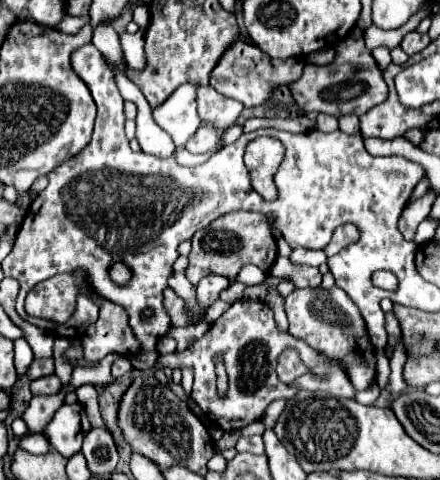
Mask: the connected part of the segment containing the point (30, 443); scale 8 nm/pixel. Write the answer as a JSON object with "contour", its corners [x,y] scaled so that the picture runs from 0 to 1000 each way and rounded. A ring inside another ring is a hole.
{"contour":[[[84,904],[84,908],[52,908],[48,913],[48,925],[43,925],[52,938],[61,942],[75,942],[75,946],[102,946],[116,938],[116,925],[107,917],[102,904]]]}

